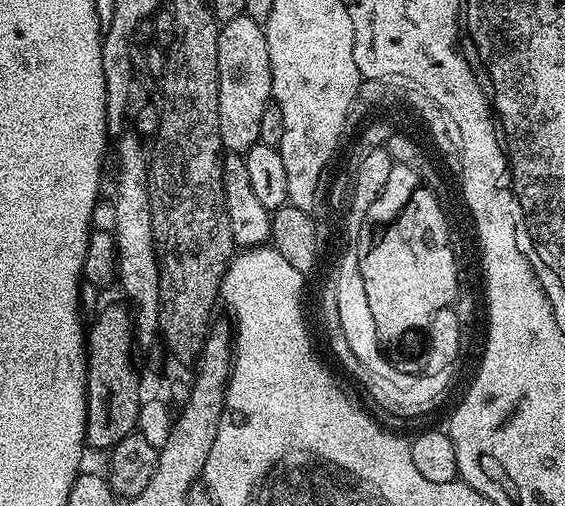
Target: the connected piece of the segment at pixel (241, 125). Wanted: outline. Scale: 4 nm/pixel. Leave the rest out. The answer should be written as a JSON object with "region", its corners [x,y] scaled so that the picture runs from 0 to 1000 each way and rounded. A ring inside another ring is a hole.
{"region":[[[423,32],[389,47],[386,67],[386,257],[391,287],[404,300],[441,300],[460,283],[457,257],[464,217],[481,198],[478,99],[471,91],[467,49],[441,32]]]}

